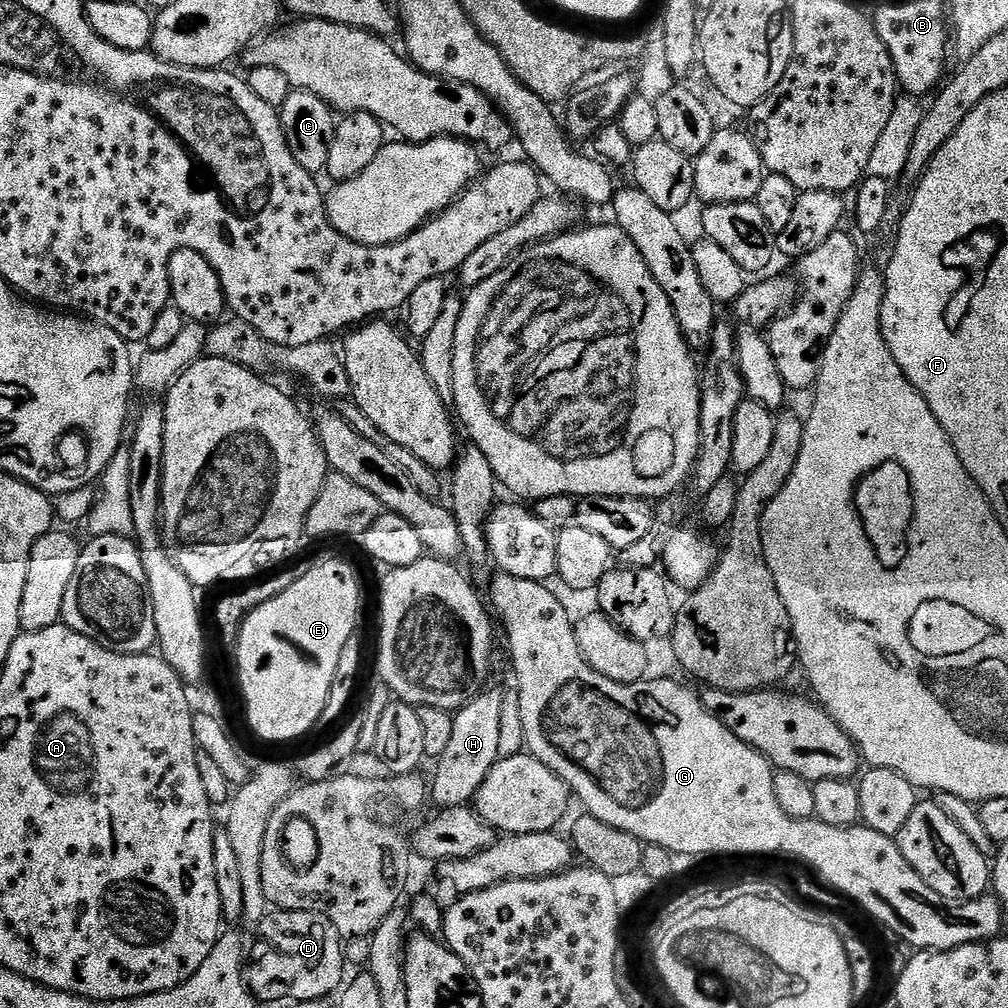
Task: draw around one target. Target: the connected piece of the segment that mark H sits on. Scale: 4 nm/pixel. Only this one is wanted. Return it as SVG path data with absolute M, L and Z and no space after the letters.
M489 687L481 691L479 696L475 696L470 703L463 708L455 709L452 721L454 730L450 733L450 743L446 745L446 751L441 756L435 757L436 773L430 776L430 800L436 803L437 809L442 808L462 808L471 805L476 798L476 791L486 780L486 774L496 765L497 760L501 759L499 754L499 734L502 727L502 702L504 693L500 688Z

